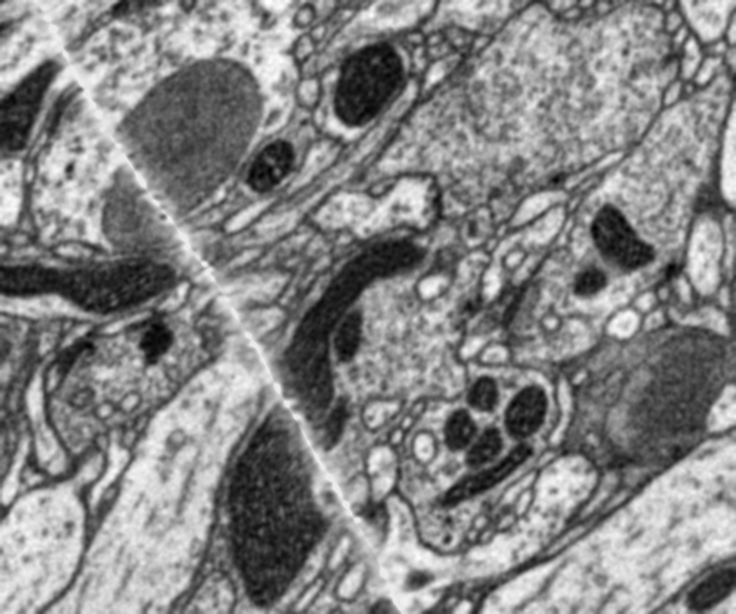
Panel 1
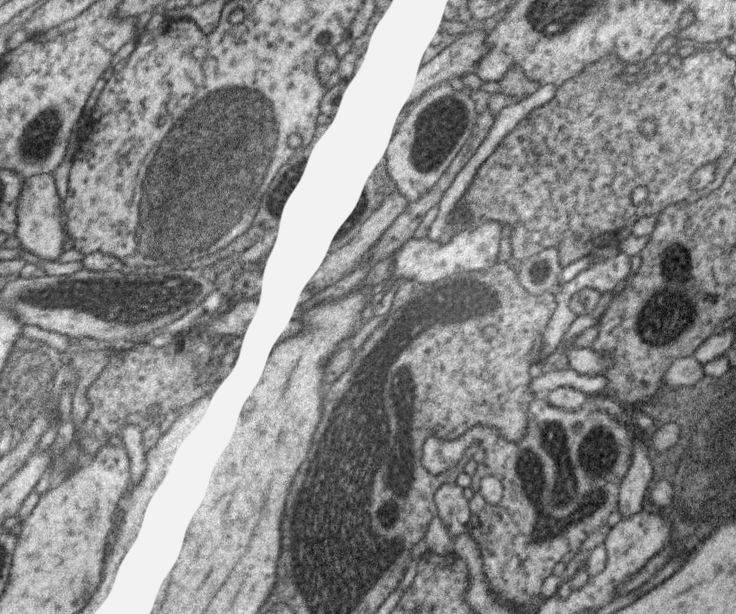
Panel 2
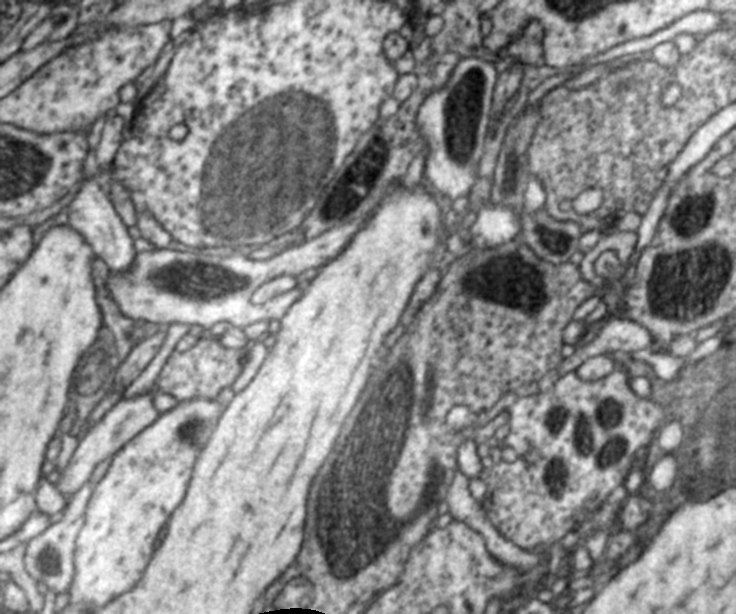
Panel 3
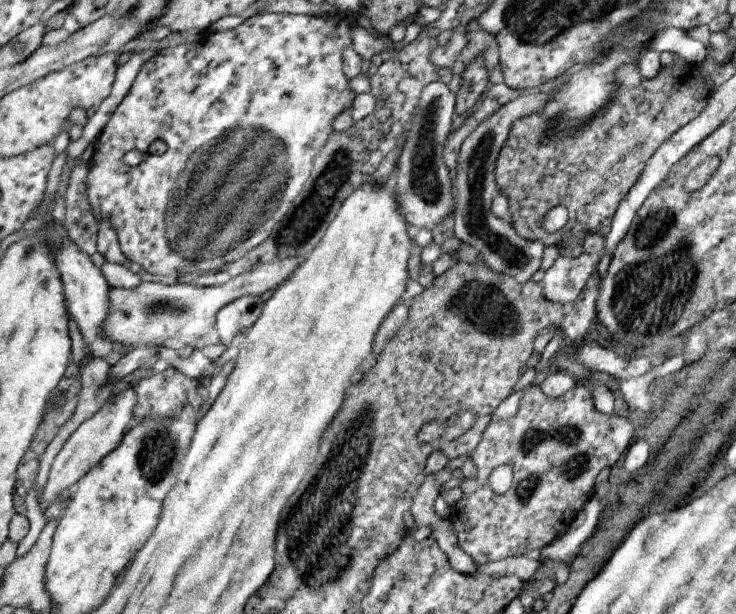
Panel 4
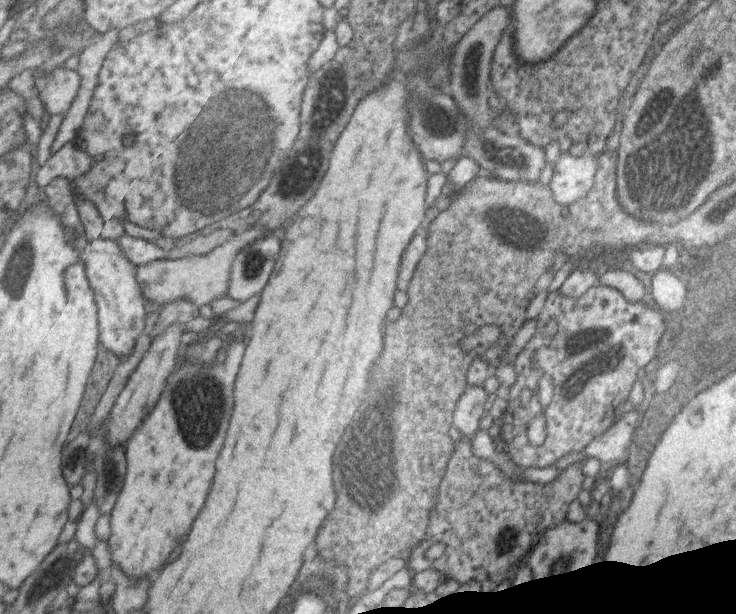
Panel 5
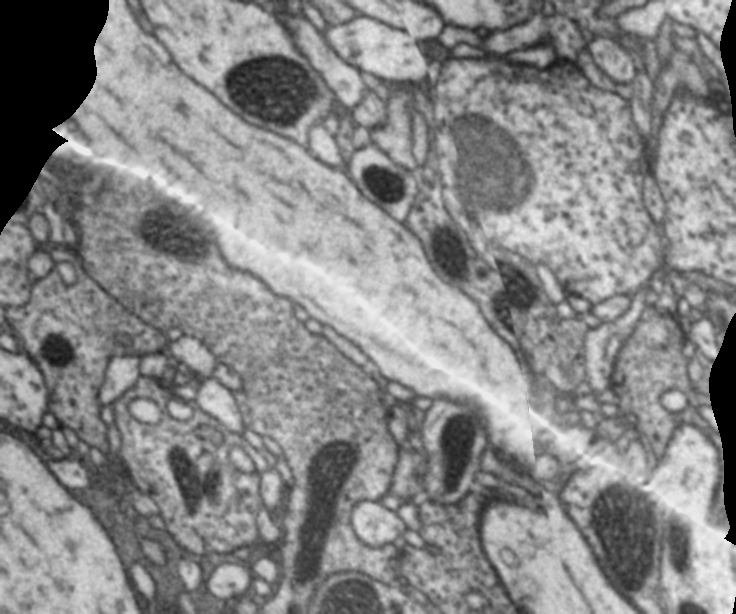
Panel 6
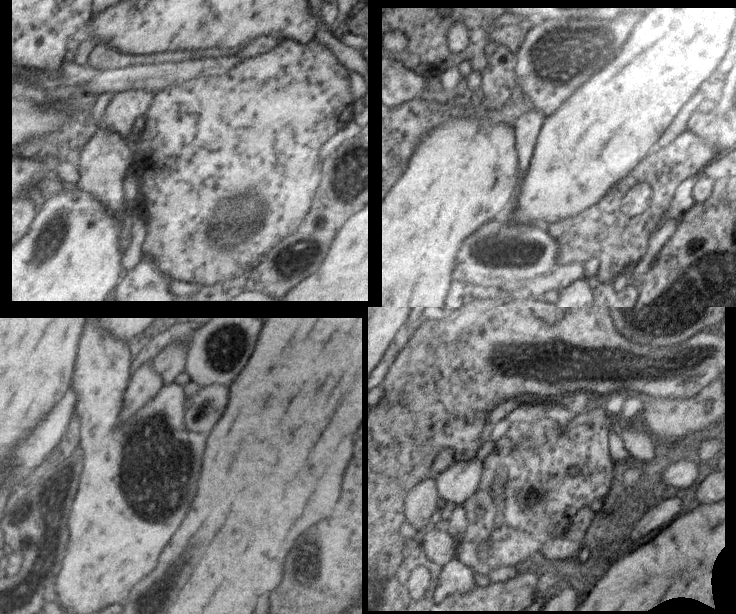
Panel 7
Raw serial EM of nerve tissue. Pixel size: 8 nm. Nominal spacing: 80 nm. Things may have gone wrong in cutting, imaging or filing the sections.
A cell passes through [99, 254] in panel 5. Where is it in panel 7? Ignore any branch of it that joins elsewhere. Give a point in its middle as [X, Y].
[140, 477]

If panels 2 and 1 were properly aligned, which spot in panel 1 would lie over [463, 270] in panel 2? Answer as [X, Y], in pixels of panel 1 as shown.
[400, 226]

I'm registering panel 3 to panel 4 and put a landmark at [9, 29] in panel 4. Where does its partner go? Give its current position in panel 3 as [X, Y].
[51, 1]

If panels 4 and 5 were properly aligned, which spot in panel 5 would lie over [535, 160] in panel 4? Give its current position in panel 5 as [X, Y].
[525, 66]

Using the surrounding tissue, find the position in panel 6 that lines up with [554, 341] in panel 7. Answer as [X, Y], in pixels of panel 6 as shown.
[334, 517]

